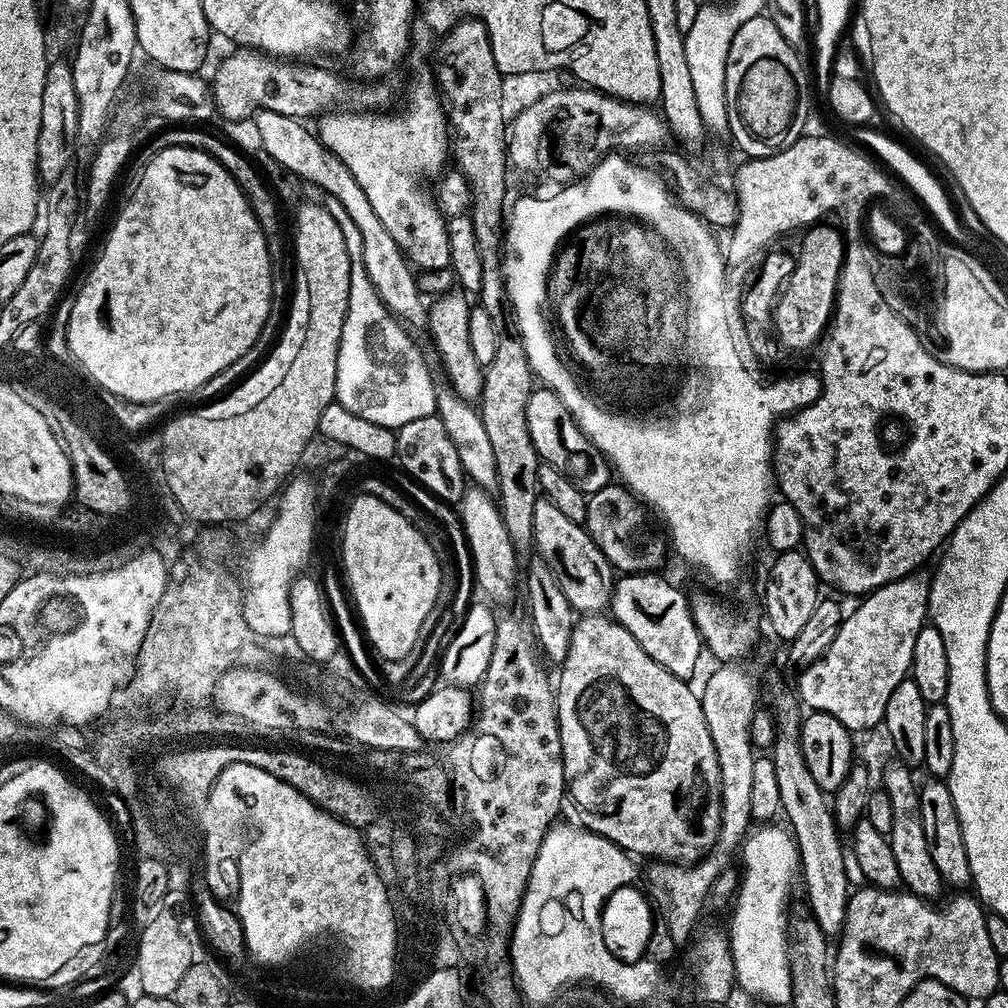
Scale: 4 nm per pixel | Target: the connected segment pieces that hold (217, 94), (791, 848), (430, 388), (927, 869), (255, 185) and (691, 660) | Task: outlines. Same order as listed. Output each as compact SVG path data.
M243 46L237 47L235 50L236 52L232 52L229 54L228 57L225 58L224 61L221 62L220 65L216 68L216 73L213 76L210 76L210 87L212 90L212 98L214 101L214 108L217 113L220 112L222 115L225 116L228 120L244 120L251 117L253 114L259 112L260 110L274 110L274 114L286 114L287 116L293 116L296 120L303 120L307 121L309 119L308 116L313 116L313 118L319 117L321 114L327 114L333 110L340 110L340 109L348 109L348 110L384 110L389 107L387 106L391 96L392 96L392 88L388 84L388 82L364 82L368 84L347 84L344 80L339 80L338 77L335 76L332 72L327 72L324 68L304 68L308 66L303 66L301 63L298 62L289 62L287 59L284 58L277 58L275 56L270 56L266 52L258 52L255 50L249 50Z
M770 822L753 827L740 847L742 876L732 904L726 935L733 958L733 974L739 991L749 992L770 1004L787 1005L792 998L788 961L790 915L788 902L799 877L800 855L791 831Z
M328 198L323 205L334 222L338 222L342 238L346 238L346 254L352 259L350 298L336 367L335 403L350 410L350 414L358 414L358 418L366 418L366 422L378 422L378 426L393 430L414 422L414 418L433 415L437 383L432 382L424 358L412 341L413 333L378 298L374 282L370 282L362 263L362 234L358 234L358 226L350 222L350 214L346 214L342 202Z
M892 762L884 772L882 790L890 798L890 810L894 813L892 829L886 835L894 850L894 862L898 862L900 884L915 896L921 896L923 900L932 902L937 899L935 896L940 891L945 891L946 885L938 874L938 866L934 866L934 858L930 858L926 830L922 830L918 784L917 781L912 781L911 775L913 776L913 773L899 762Z
M172 126L169 128L172 128L169 132L158 133L157 136L149 142L149 153L155 154L167 148L197 148L199 152L204 152L207 156L215 158L238 182L238 186L243 190L244 196L252 208L252 213L258 222L258 226L262 230L262 234L266 238L268 252L272 256L273 261L280 262L280 259L284 256L284 236L280 233L280 212L276 209L277 197L274 195L273 189L266 183L261 169L257 167L257 165L255 168L238 149L231 148L226 141L219 140L212 132L199 132L199 130L196 129L199 127L196 126Z
M631 573L619 577L613 583L612 597L609 600L609 611L611 617L616 620L624 629L634 635L642 650L650 655L664 669L670 670L680 680L691 681L698 666L700 652L703 653L703 640L697 626L693 621L692 609L689 597L670 581L658 576L659 573Z

